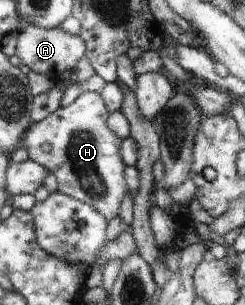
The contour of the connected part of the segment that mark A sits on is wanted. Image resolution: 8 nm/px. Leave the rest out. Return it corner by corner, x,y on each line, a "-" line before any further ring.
28,25
17,35
16,55
22,64
29,66
31,71
47,76
49,80
57,80
63,72
73,71
77,60
86,54
86,46
79,35
69,34
65,30
47,29
35,25

